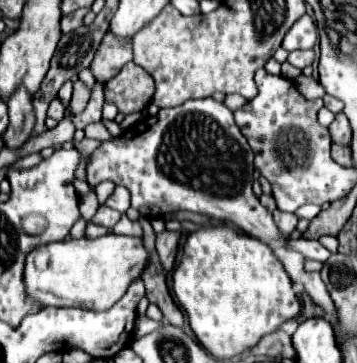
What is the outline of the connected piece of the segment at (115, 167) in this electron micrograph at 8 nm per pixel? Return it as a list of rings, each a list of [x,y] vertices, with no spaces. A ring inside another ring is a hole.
[[[206,97],[186,101],[180,107],[160,109],[158,115],[142,119],[120,137],[104,141],[92,153],[86,171],[90,187],[100,181],[124,185],[132,195],[132,207],[144,217],[166,217],[176,211],[192,211],[220,221],[232,221],[244,233],[260,239],[272,249],[290,279],[304,285],[314,305],[324,311],[324,317],[338,333],[338,311],[320,273],[304,271],[306,257],[288,243],[282,245],[282,239],[290,239],[290,235],[278,229],[272,213],[262,207],[252,191],[254,155],[236,127],[232,111],[224,103]]]

